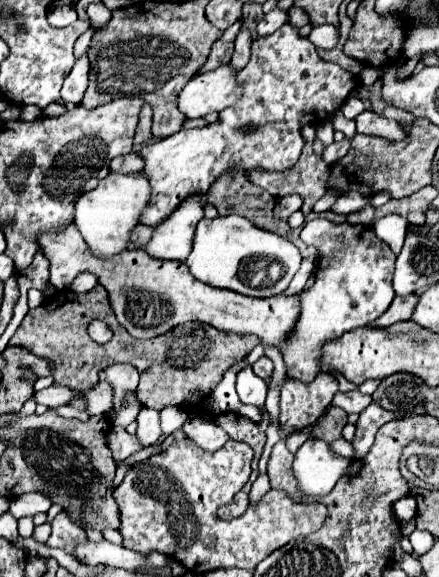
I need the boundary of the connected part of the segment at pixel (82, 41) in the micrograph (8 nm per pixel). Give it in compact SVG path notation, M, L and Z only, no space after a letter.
M91 26L91 28L75 42L75 56L77 56L77 58L81 58L81 56L87 52L87 46L89 46L89 40L91 40L91 36L93 36L93 30L97 30L97 28L101 28L101 26Z

